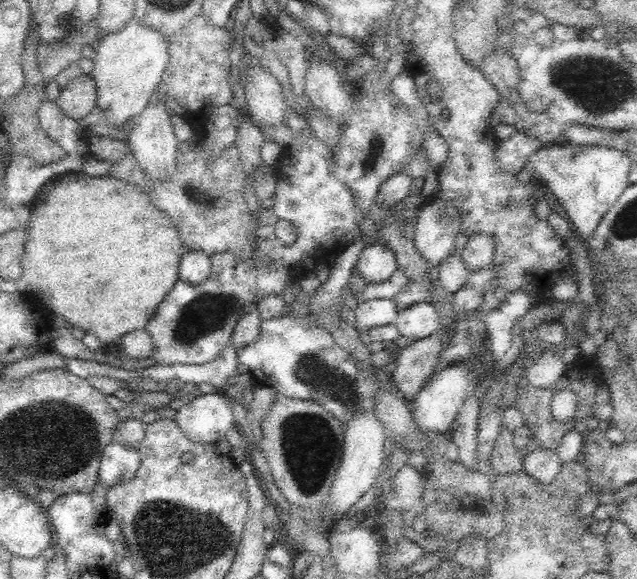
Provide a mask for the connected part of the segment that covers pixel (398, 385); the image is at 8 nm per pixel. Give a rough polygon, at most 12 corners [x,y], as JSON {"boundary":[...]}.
{"boundary":[[437,331],[394,355],[393,389],[408,401],[435,376]]}

